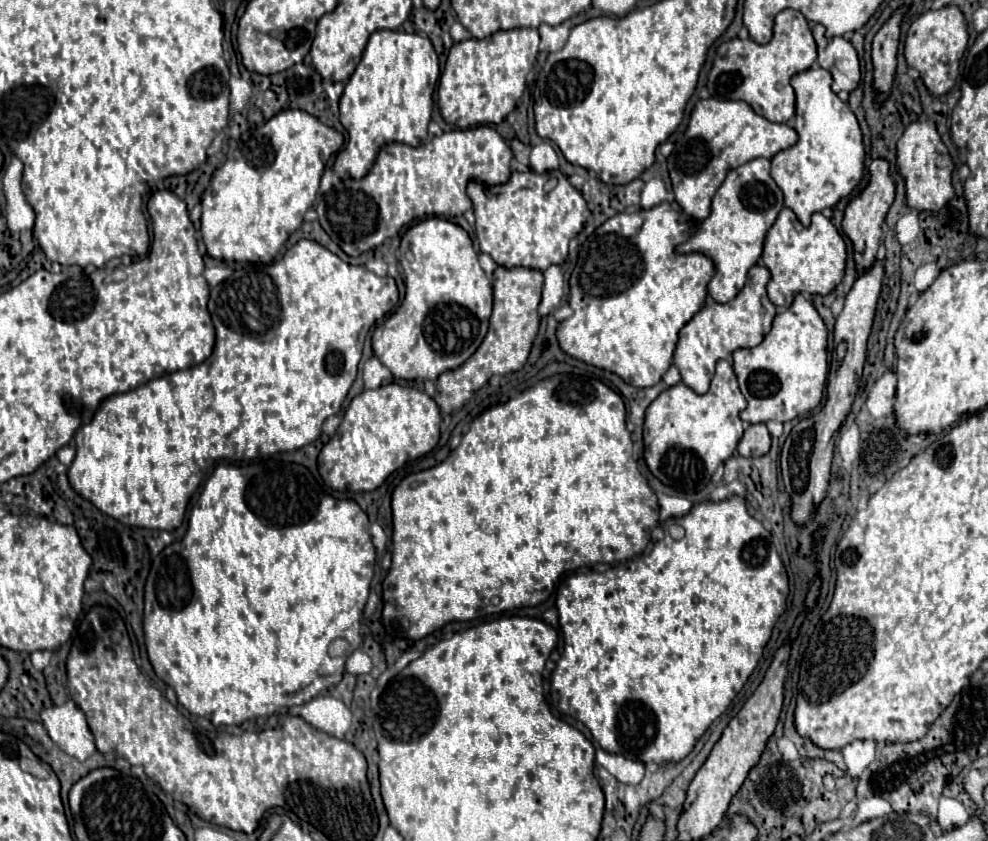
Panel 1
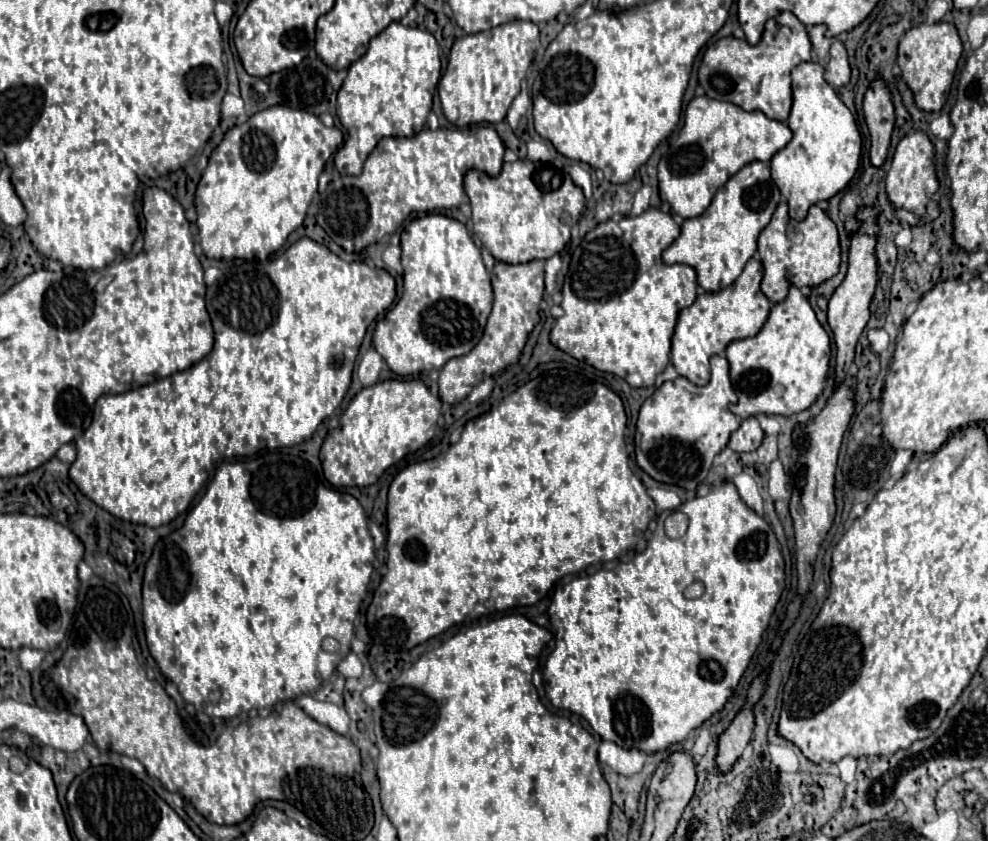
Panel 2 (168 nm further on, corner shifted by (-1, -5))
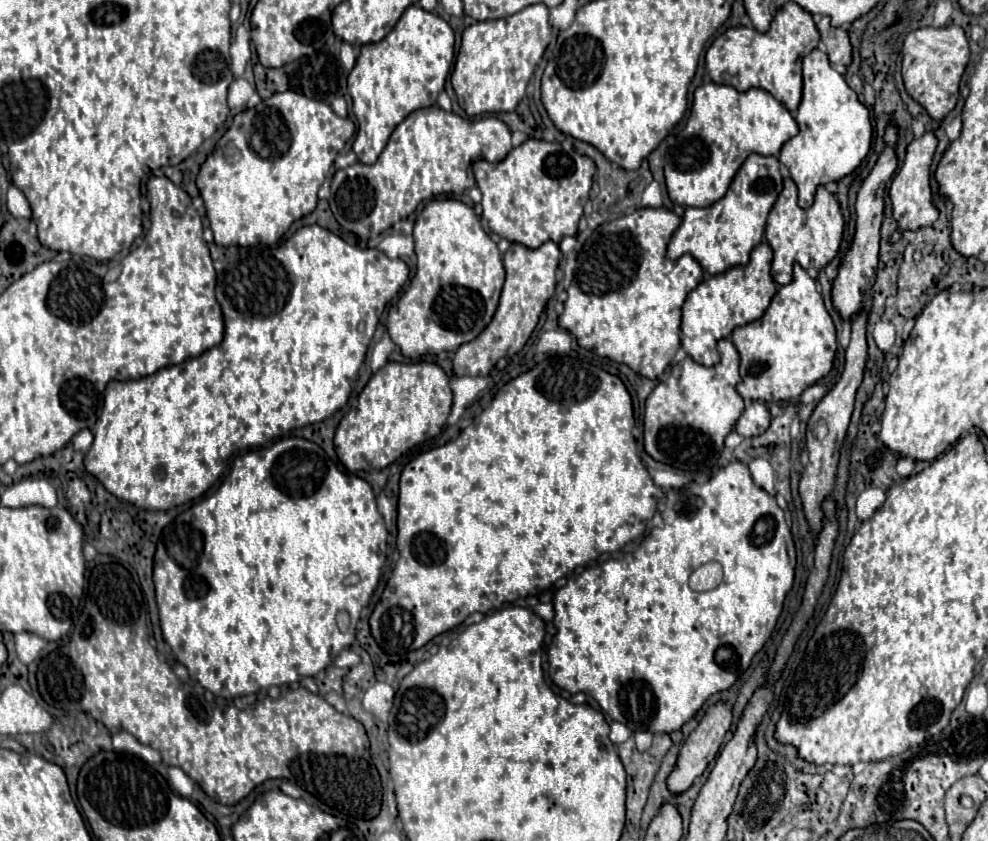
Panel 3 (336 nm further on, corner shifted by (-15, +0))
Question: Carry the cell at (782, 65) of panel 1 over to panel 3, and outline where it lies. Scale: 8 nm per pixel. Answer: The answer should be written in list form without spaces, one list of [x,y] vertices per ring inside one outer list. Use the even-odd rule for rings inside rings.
[[[786,2],[774,16],[766,34],[754,28],[728,28],[706,52],[706,72],[716,84],[726,84],[738,92],[762,88],[782,102],[792,114],[802,100],[802,60],[820,42],[820,34],[812,14],[804,12],[796,2]]]

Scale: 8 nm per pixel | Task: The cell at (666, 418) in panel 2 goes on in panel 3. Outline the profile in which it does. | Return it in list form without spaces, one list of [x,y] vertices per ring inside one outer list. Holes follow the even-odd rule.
[[[728,338],[718,342],[718,352],[720,362],[712,368],[686,356],[672,366],[670,376],[648,396],[644,410],[644,448],[654,460],[690,472],[710,470],[718,462],[724,438],[734,430],[740,412],[744,412],[744,400],[736,392],[736,384],[740,384],[740,356]]]

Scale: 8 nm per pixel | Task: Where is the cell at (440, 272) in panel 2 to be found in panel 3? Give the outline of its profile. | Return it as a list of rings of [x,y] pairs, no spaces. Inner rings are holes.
[[[452,198],[432,200],[424,206],[414,224],[414,249],[418,260],[416,276],[412,278],[402,298],[389,308],[386,328],[392,342],[402,350],[406,358],[420,360],[440,352],[454,352],[460,344],[472,342],[476,336],[480,336],[480,332],[496,314],[504,284],[504,266],[498,246],[484,232],[474,210]]]

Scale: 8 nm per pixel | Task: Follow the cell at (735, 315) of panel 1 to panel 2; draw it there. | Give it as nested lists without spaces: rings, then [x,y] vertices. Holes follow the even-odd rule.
[[[752,257],[746,263],[742,275],[732,285],[716,293],[700,293],[690,307],[684,307],[678,313],[678,323],[672,335],[672,351],[670,351],[670,363],[676,367],[678,375],[694,381],[696,385],[706,385],[706,381],[710,379],[708,359],[712,355],[724,353],[730,341],[754,337],[754,333],[762,329],[770,313],[770,301],[760,291],[760,281],[762,281],[762,263],[758,257]]]

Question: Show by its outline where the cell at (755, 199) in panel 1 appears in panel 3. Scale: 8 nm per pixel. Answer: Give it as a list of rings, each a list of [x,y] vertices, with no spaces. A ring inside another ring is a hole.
[[[750,154],[736,172],[726,196],[708,208],[688,208],[682,216],[680,228],[672,234],[668,244],[668,258],[676,260],[684,254],[692,254],[700,266],[716,276],[734,268],[736,264],[748,264],[752,248],[762,242],[766,218],[776,204],[784,180],[780,174],[780,162],[776,156]]]

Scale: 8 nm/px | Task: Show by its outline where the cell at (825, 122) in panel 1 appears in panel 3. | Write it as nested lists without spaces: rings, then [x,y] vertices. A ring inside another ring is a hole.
[[[818,48],[812,50],[804,60],[802,60],[802,74],[804,74],[804,92],[802,92],[802,102],[798,106],[796,122],[800,132],[790,138],[778,156],[778,160],[788,168],[792,180],[798,186],[798,204],[800,208],[808,208],[814,204],[816,188],[824,186],[828,182],[838,182],[844,176],[852,174],[866,158],[870,144],[872,144],[872,122],[870,122],[870,112],[864,104],[860,104],[858,94],[846,84],[844,76],[840,76],[828,62],[828,56],[820,52]]]

